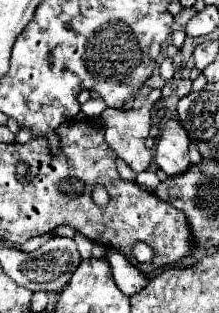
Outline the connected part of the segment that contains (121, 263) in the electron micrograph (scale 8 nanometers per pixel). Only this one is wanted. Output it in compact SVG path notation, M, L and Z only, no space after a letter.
M110 248L108 250L108 260L110 260L110 266L112 266L112 276L114 276L116 284L118 284L118 288L126 296L132 296L140 288L144 288L144 284L150 278L150 276L142 274L136 266L132 266L128 262L128 258L122 256L122 252L118 252L116 248Z

